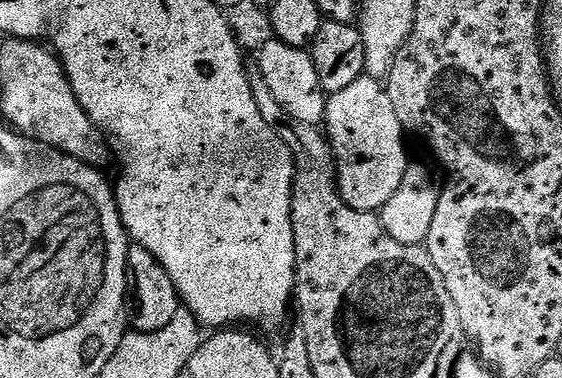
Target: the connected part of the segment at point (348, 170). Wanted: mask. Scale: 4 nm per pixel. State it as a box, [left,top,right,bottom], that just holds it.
[324,77,412,212]

